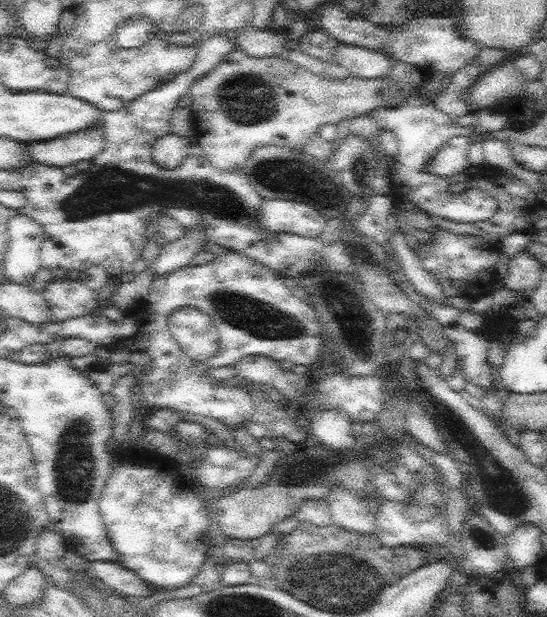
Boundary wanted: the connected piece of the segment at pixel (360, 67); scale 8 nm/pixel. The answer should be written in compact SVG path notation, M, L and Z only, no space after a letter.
M340 44L334 52L339 64L348 69L351 75L366 80L389 76L395 63L386 53L357 45Z

